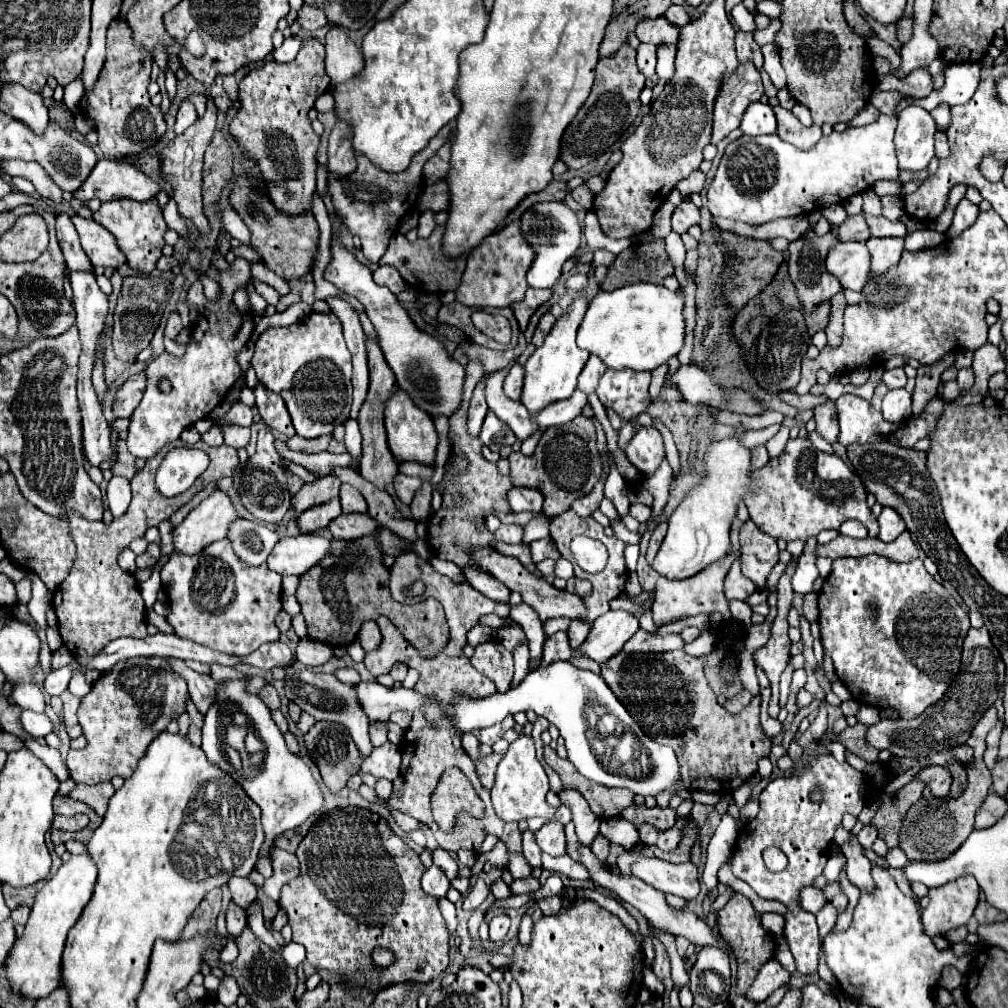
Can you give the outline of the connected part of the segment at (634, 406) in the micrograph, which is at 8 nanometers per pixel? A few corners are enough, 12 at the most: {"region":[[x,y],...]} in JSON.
{"region":[[607,369],[597,397],[627,421],[651,403],[649,371]]}

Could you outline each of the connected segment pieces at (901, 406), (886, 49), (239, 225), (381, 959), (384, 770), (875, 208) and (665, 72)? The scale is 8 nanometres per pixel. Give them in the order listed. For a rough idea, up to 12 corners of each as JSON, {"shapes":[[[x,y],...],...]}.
{"shapes":[[[893,389],[883,399],[883,417],[901,423],[911,417],[911,395]],[[877,35],[867,39],[873,55],[883,55],[891,61],[891,69],[899,65],[901,57]],[[223,210],[225,229],[243,245],[251,233],[235,210]],[[376,948],[372,959],[380,966],[388,966],[395,960],[393,953]],[[375,747],[361,773],[395,781],[401,765],[399,747]],[[873,189],[863,191],[863,211],[881,215]],[[657,45],[657,75],[665,83],[673,75],[675,47]]]}

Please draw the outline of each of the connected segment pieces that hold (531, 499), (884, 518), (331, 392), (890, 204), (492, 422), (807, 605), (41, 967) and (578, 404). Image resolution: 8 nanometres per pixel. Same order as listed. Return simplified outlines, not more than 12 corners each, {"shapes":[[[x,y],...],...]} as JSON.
{"shapes":[[[513,487],[509,505],[515,513],[539,513],[543,495],[539,489]],[[891,507],[879,515],[881,541],[895,541],[907,529]],[[335,313],[267,329],[257,379],[297,435],[349,419],[351,355]],[[885,195],[883,209],[889,221],[903,215],[903,201],[897,195]],[[489,411],[479,439],[489,449],[513,445],[509,425]],[[817,593],[803,595],[803,615],[819,639]],[[73,855],[37,893],[5,965],[11,991],[61,985],[65,939],[97,867]],[[577,389],[533,415],[541,429],[579,417],[587,395]]]}

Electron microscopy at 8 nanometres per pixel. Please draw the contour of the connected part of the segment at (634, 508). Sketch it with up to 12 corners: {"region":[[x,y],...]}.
{"region":[[635,503],[629,515],[644,523],[651,518],[651,507]]}

